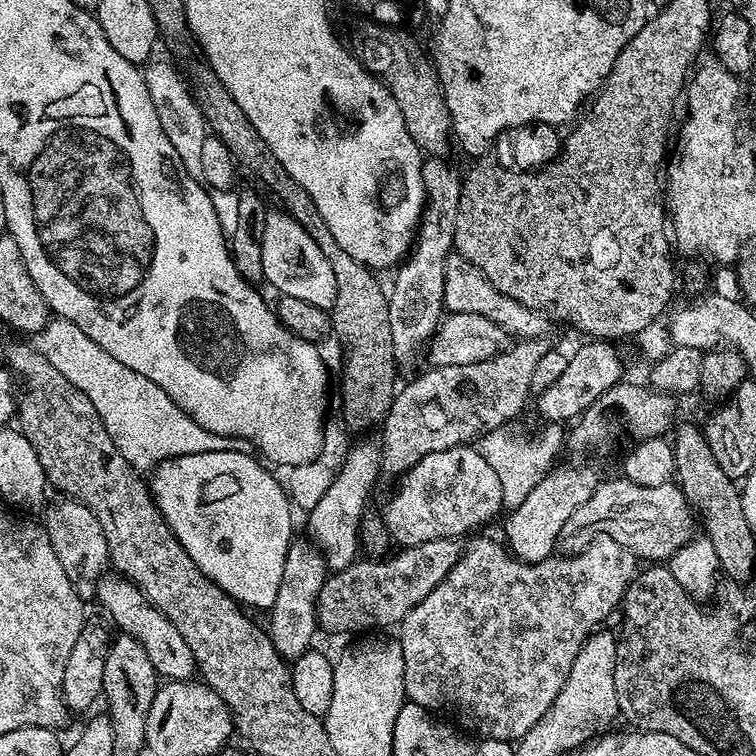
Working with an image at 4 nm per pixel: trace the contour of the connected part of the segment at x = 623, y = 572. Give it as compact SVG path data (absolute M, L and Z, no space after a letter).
M603 534L597 535L593 539L596 541L589 546L588 552L582 553L581 556L553 554L546 560L535 562L516 559L507 547L499 539L497 540L476 540L472 545L469 546L468 544L463 549L460 560L446 574L446 578L443 578L442 582L435 586L434 590L430 591L430 594L427 594L422 602L418 602L401 620L398 625L398 631L400 631L398 641L402 646L405 663L405 694L411 703L422 706L427 712L439 714L441 717L455 722L465 733L475 734L485 740L517 742L546 714L546 710L550 709L559 691L562 690L563 683L566 682L570 668L574 665L574 658L577 658L578 652L582 650L582 646L587 642L588 637L605 623L603 620L615 608L617 611L621 607L624 591L637 574L638 558L631 550L621 546L614 538Z

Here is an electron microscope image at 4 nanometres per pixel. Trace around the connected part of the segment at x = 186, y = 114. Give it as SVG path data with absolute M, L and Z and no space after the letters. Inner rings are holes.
M153 58L143 65L146 90L150 90L150 102L154 102L154 110L158 110L158 122L162 126L162 130L166 130L166 138L170 138L176 156L182 158L182 162L191 176L199 177L202 170L202 142L206 142L210 129L204 123L202 110L196 105L192 89L186 83L182 72L171 64L171 62L173 63L171 59L168 60Z

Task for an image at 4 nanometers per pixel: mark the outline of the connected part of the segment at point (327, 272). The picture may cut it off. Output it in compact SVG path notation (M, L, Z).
M283 210L269 211L265 218L265 229L262 233L262 270L263 279L272 283L280 296L303 298L313 306L329 310L334 306L338 291L330 262L304 227Z

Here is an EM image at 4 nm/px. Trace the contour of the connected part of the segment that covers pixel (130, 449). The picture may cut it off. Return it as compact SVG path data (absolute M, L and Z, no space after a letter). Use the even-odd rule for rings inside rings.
M63 318L49 319L43 330L35 333L34 347L46 362L55 366L61 374L67 377L73 375L72 368L108 368L108 376L100 380L100 396L98 404L106 417L108 433L114 438L114 446L141 474L151 473L163 460L185 452L248 452L250 445L241 436L219 436L208 432L190 414L186 414L150 378L146 378L138 370L130 370L130 366L122 366L118 358L110 358L98 342L94 342L74 322Z

